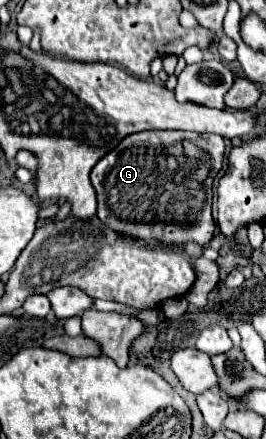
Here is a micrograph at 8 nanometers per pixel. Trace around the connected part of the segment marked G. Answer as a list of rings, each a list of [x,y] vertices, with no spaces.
[[[139,131],[121,139],[91,171],[91,183],[97,191],[97,217],[101,223],[119,235],[139,237],[145,241],[161,241],[167,245],[197,243],[207,247],[215,233],[211,217],[213,179],[217,177],[225,155],[225,141],[221,135],[203,135],[193,131]]]

